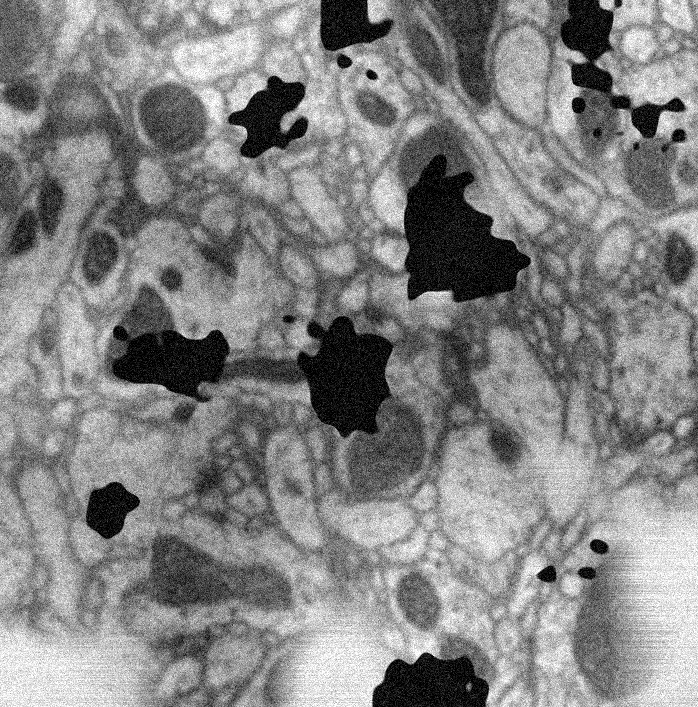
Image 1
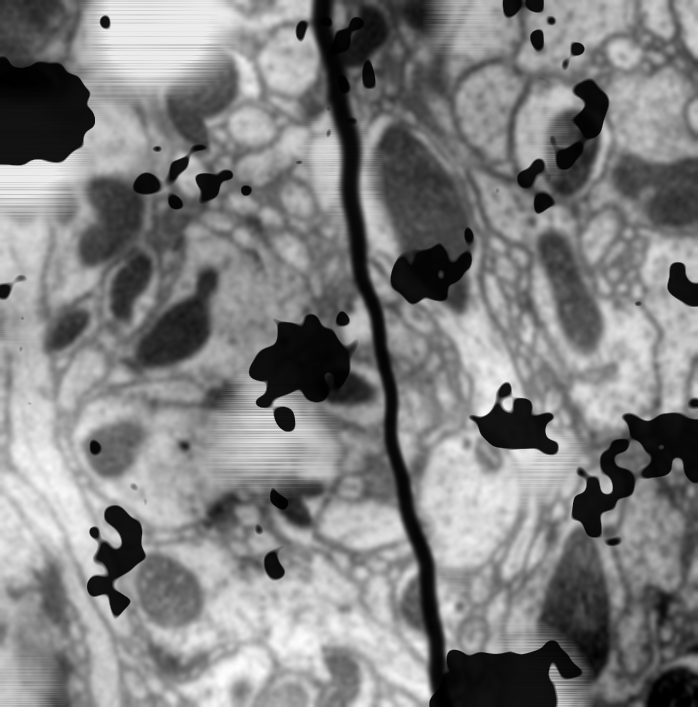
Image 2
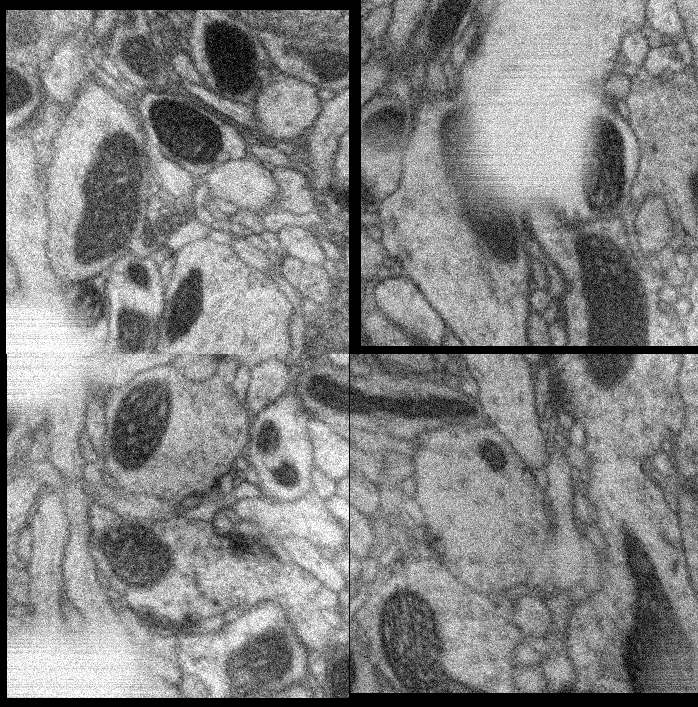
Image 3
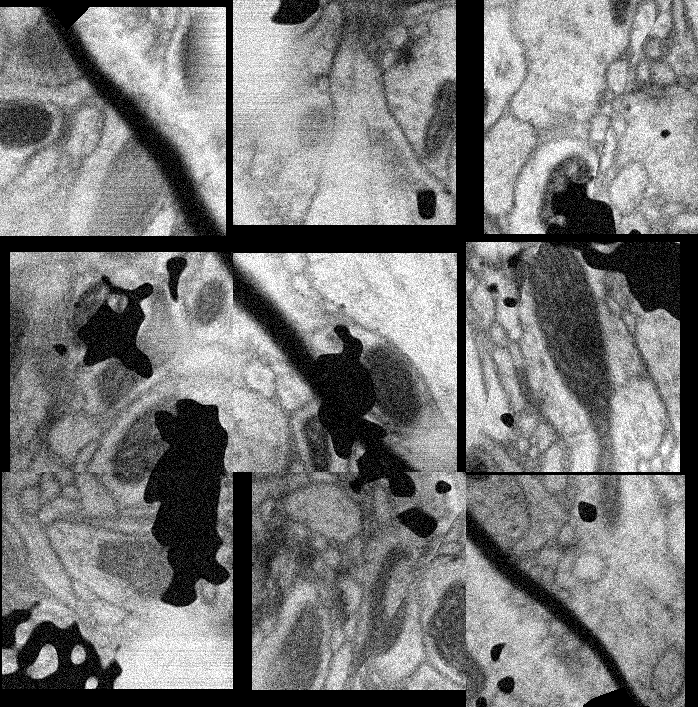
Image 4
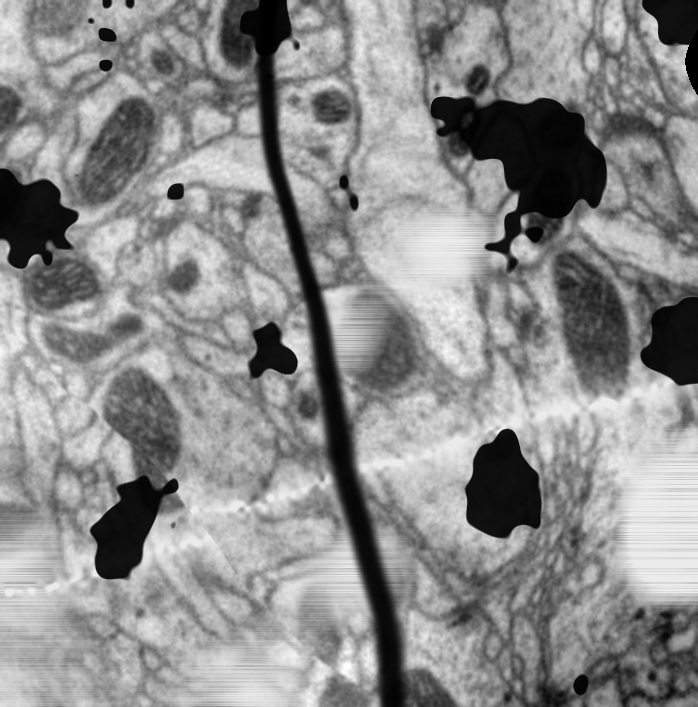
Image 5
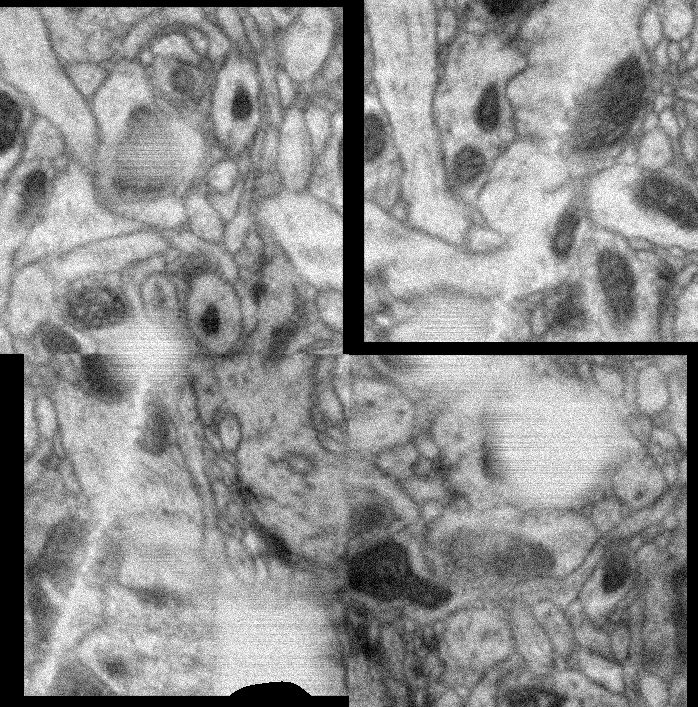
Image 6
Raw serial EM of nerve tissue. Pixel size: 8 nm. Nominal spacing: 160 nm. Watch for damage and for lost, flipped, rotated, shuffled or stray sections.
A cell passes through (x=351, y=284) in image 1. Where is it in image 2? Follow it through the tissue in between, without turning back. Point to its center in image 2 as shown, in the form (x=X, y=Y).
(x=358, y=326)

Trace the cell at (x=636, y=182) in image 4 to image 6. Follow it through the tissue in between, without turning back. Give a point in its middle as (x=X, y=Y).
(x=655, y=154)

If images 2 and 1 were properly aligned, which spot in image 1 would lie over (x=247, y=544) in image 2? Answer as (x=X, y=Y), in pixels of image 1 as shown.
(x=245, y=510)

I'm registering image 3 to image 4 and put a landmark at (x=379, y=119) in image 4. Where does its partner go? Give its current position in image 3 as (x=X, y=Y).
(x=451, y=103)

